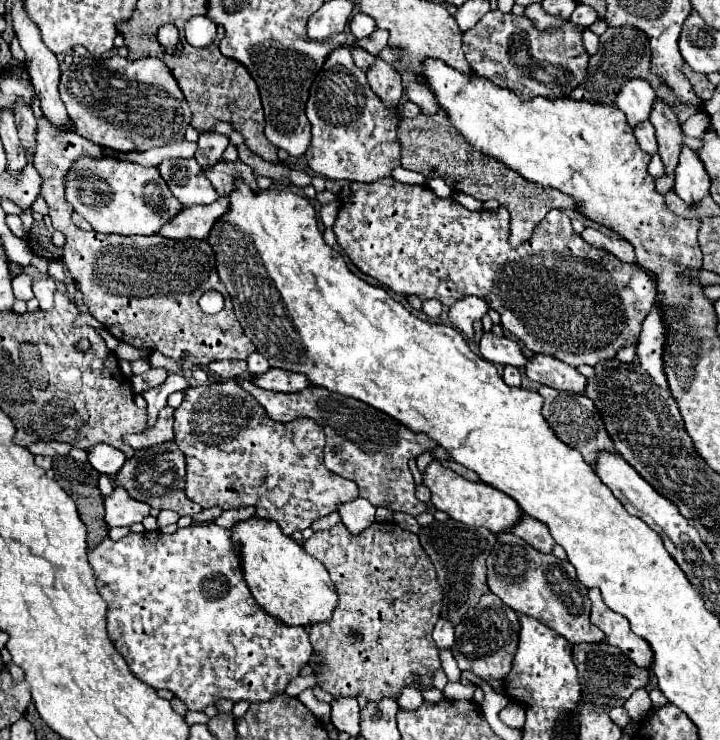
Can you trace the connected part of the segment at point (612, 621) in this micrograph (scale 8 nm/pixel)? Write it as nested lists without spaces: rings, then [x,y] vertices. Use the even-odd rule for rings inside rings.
[[[590,589],[588,597],[592,601],[592,623],[606,633],[606,643],[618,647],[622,653],[626,653],[638,667],[650,667],[652,651],[648,649],[648,643],[644,643],[642,637],[634,635],[630,631],[630,625],[626,623],[626,617],[614,613],[606,607],[602,601],[602,595],[598,589]]]

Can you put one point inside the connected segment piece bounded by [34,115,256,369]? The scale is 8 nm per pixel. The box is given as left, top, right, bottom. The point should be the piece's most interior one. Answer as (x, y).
(145, 291)

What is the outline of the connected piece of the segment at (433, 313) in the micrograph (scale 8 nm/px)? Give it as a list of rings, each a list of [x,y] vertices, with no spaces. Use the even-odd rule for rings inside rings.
[[[428,299],[422,304],[422,310],[430,319],[437,318],[442,312],[442,304],[437,299]]]

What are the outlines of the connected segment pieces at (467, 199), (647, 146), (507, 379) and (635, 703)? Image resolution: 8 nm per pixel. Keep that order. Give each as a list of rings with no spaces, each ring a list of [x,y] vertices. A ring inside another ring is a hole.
[[[452,193],[452,199],[456,199],[456,201],[458,201],[462,207],[466,207],[466,209],[470,209],[470,211],[478,211],[478,209],[482,209],[482,201],[478,201],[478,199],[470,197],[470,195]]]
[[[642,121],[634,127],[634,137],[638,139],[642,151],[654,155],[656,149],[658,149],[658,143],[656,143],[656,137],[654,137],[654,127],[650,121]]]
[[[504,367],[502,379],[504,379],[504,383],[506,383],[506,385],[520,387],[520,371],[518,371],[516,367]]]
[[[636,691],[626,701],[626,711],[628,711],[632,721],[640,721],[650,711],[650,707],[652,707],[652,703],[650,703],[650,697],[648,697],[648,691]]]

